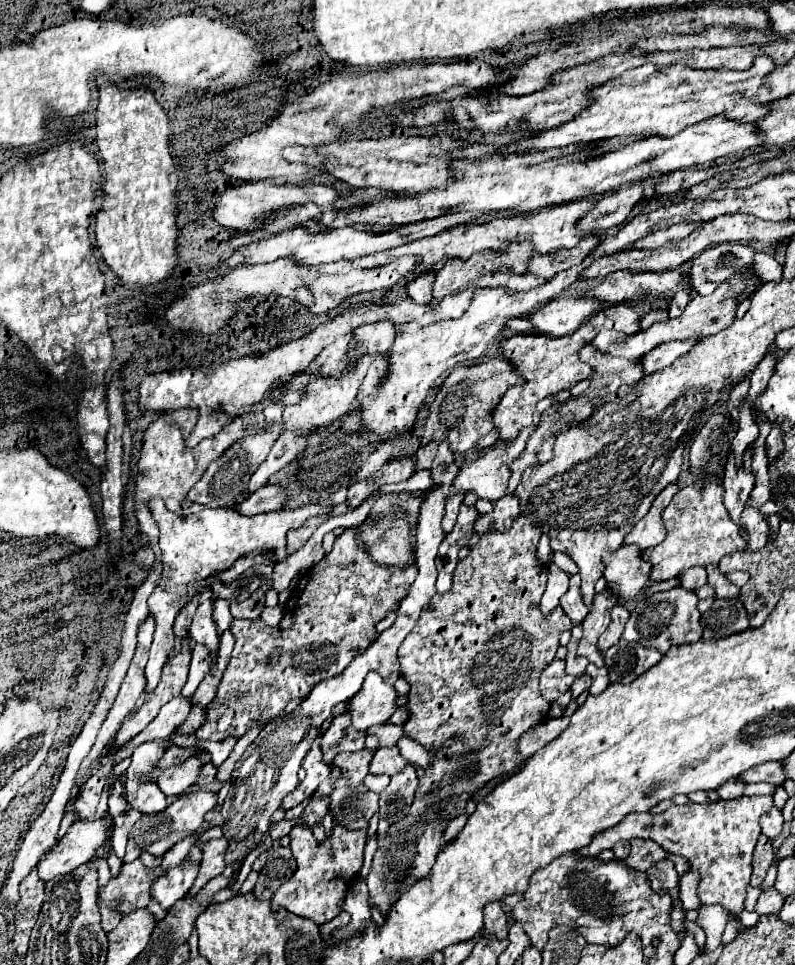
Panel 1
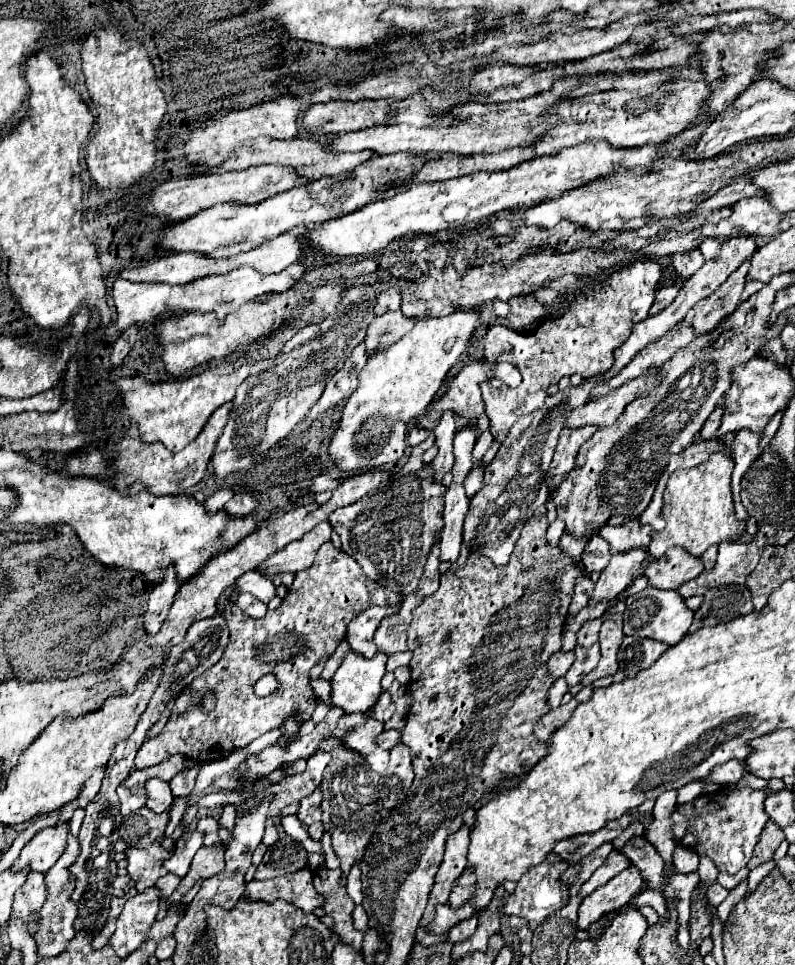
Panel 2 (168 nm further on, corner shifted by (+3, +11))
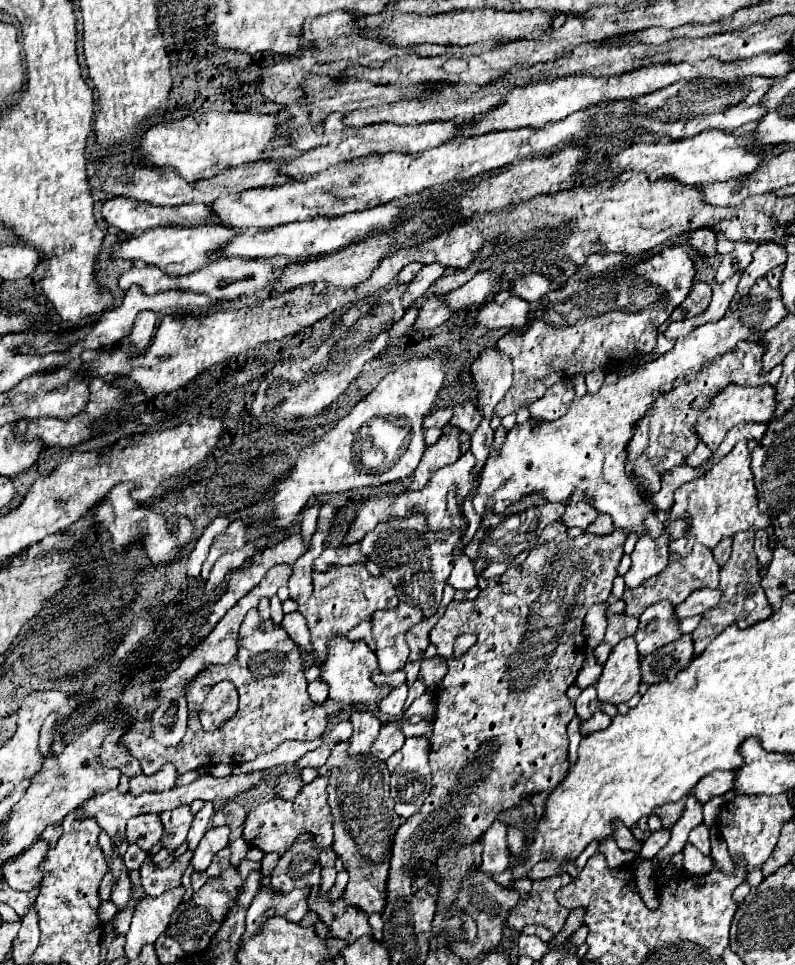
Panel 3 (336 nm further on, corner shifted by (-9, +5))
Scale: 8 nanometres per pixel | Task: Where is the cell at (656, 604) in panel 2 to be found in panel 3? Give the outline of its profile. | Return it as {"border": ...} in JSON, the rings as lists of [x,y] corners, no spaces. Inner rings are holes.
{"border":[[[665,601],[655,603],[653,607],[647,607],[639,619],[641,619],[641,623],[639,623],[635,641],[639,647],[641,659],[645,655],[657,651],[659,647],[681,637],[679,621],[673,617],[671,603],[665,603]]]}

